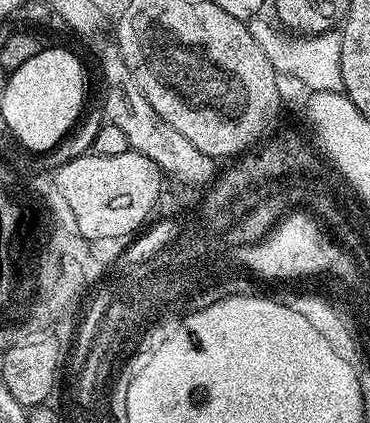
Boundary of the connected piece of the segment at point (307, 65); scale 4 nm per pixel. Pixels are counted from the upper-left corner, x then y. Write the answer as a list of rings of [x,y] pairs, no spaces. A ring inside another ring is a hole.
[[[264,16],[255,17],[247,21],[250,34],[262,46],[272,66],[285,77],[292,76],[310,88],[309,91],[338,91],[342,92],[341,72],[341,44],[340,37],[333,31],[324,34],[293,35],[276,27]]]

